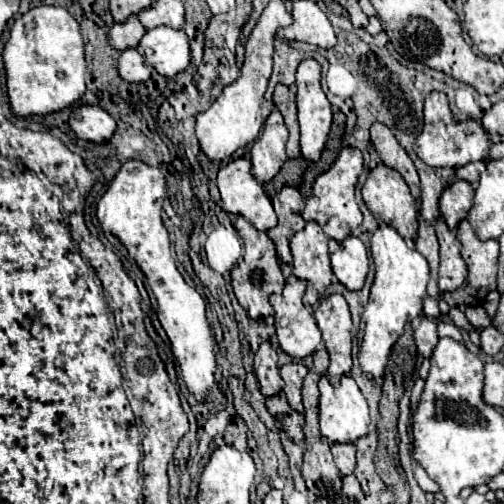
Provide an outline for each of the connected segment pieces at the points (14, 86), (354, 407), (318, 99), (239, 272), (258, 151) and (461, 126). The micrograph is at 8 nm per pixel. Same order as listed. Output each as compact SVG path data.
M38 6L14 20L2 52L10 106L16 116L46 116L76 104L86 92L84 42L78 22L60 6Z
M326 376L320 378L318 382L320 388L320 432L322 436L328 438L330 444L334 442L356 442L358 438L368 434L368 424L370 424L370 416L368 416L368 402L362 396L360 388L356 386L354 378L350 376L342 376L338 386L332 386L328 382Z
M312 58L300 62L298 72L296 72L296 102L298 102L298 122L300 122L300 148L302 148L302 156L306 160L318 162L320 160L320 152L328 140L328 132L330 132L330 124L332 124L332 108L330 102L326 98L326 94L320 88L320 64Z
M238 216L238 220L236 220L234 226L236 226L238 234L244 240L242 262L232 268L232 288L234 288L234 294L236 294L238 302L240 302L240 306L250 314L250 318L258 320L258 318L272 316L274 308L272 308L272 304L270 304L268 298L274 292L280 292L284 288L284 284L286 284L284 276L280 272L280 264L278 264L278 256L276 256L276 250L274 250L274 242L270 242L270 238L268 238L266 232L256 230L242 216Z
M272 110L264 124L262 136L254 142L250 150L252 174L260 184L270 182L286 162L286 140L288 128L284 124L284 118L278 110Z
M432 92L424 102L424 130L414 142L416 154L428 164L436 168L458 168L468 164L470 160L488 160L488 134L486 130L474 122L464 120L456 122L452 112L448 110L448 100L442 92Z

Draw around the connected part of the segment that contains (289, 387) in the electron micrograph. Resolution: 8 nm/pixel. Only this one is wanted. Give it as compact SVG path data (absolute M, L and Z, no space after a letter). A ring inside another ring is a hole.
M290 362L290 364L284 364L280 368L280 376L284 380L284 394L288 398L288 404L302 412L302 396L300 396L300 390L302 390L302 380L306 378L308 374L308 368L304 364L298 364L298 362Z

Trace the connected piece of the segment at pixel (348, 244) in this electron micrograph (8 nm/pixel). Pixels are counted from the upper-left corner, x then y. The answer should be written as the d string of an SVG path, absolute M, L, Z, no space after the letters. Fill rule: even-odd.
M348 236L344 242L330 240L330 258L336 278L348 290L362 290L368 274L368 252L360 238Z

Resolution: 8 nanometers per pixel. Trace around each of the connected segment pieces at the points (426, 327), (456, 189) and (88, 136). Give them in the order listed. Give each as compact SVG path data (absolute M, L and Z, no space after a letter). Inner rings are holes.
M422 316L420 326L414 330L414 340L416 340L418 352L420 352L424 358L430 358L430 356L432 356L432 350L434 350L434 346L436 346L436 342L438 342L436 320Z
M456 180L440 196L440 214L446 220L450 230L456 230L458 222L468 216L468 210L472 206L474 188L466 180Z
M80 106L76 112L80 118L70 118L70 128L78 138L98 144L112 138L116 122L106 110L102 110L100 106Z

